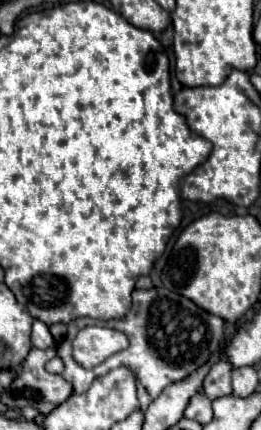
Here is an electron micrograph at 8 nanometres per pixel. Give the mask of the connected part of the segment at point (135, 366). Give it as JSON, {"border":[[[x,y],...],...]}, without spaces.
{"border":[[[167,288],[133,290],[133,306],[131,306],[129,314],[125,316],[125,322],[111,320],[111,322],[107,322],[107,326],[121,330],[129,338],[129,346],[123,352],[107,358],[107,362],[103,362],[101,366],[87,370],[83,366],[79,366],[71,356],[71,342],[79,330],[79,322],[69,324],[69,332],[57,348],[57,356],[63,358],[63,362],[65,362],[63,378],[73,384],[75,394],[83,394],[97,376],[103,376],[113,368],[125,366],[133,372],[133,376],[137,380],[141,408],[145,408],[149,402],[153,402],[167,386],[171,386],[173,382],[185,380],[189,374],[193,374],[193,370],[207,364],[209,358],[217,352],[219,342],[225,336],[225,322],[219,316],[213,316],[213,314],[201,310],[189,298],[185,298],[177,292],[171,292]]]}

